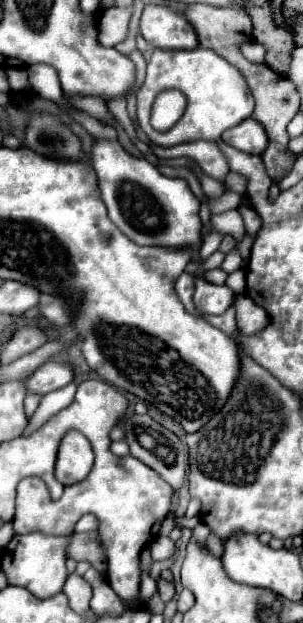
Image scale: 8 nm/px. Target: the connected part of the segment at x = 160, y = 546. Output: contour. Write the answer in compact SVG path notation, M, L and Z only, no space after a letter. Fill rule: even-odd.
M157 537L155 539L155 561L165 561L173 555L175 543L169 537Z

